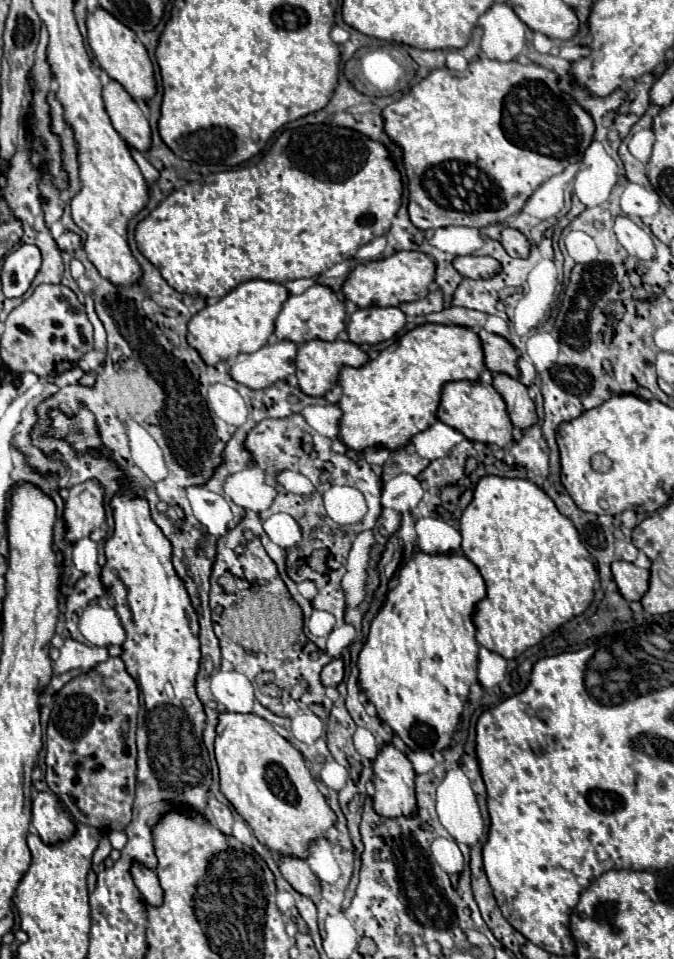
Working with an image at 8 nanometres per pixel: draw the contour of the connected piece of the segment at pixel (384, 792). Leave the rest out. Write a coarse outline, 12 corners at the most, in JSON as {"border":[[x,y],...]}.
{"border":[[392,744],[374,760],[374,810],[416,814],[410,760]]}

